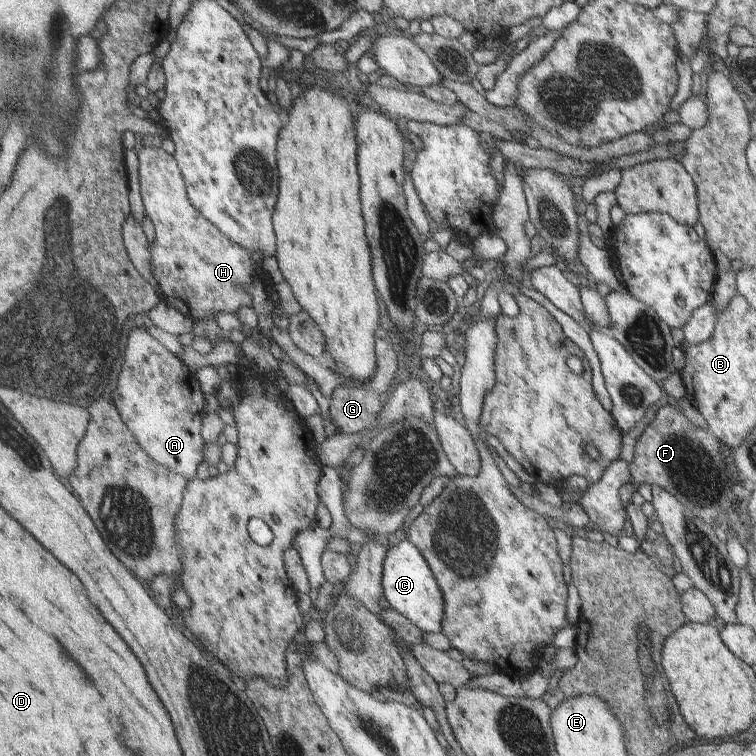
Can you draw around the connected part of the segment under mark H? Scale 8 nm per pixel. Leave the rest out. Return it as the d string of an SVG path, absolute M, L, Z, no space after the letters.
M150 145L139 150L137 156L140 195L142 198L144 214L150 218L154 228L154 237L152 238L150 245L148 245L150 256L150 276L156 282L160 296L163 298L163 302L167 306L172 306L175 310L177 310L177 312L180 312L183 316L186 316L187 322L192 322L191 326L193 327L197 320L209 320L213 315L219 314L219 312L229 312L229 314L235 315L239 307L251 307L251 282L255 282L256 275L263 281L263 283L266 283L267 286L269 286L269 290L273 288L273 284L270 284L267 278L263 275L263 271L260 267L261 262L258 264L258 270L253 269L253 266L251 266L251 253L248 250L245 250L242 246L239 246L239 243L233 242L230 238L227 238L227 235L224 235L222 231L214 225L214 223L211 223L208 219L203 218L203 215L199 214L199 211L195 210L195 207L192 206L191 202L189 202L186 194L186 179L182 177L181 168L178 166L175 155L173 156L173 154L167 154L167 152L161 149L161 147L152 147Z

